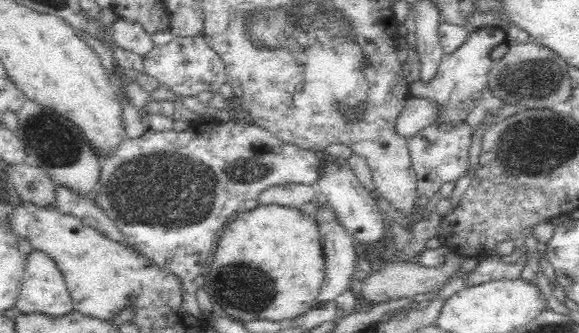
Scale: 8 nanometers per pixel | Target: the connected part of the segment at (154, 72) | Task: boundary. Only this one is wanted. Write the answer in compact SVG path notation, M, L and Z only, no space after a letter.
M202 33L194 37L174 36L165 45L154 44L152 51L143 55L143 71L176 95L197 96L202 91L218 92L227 83L227 71L222 58L206 45Z

